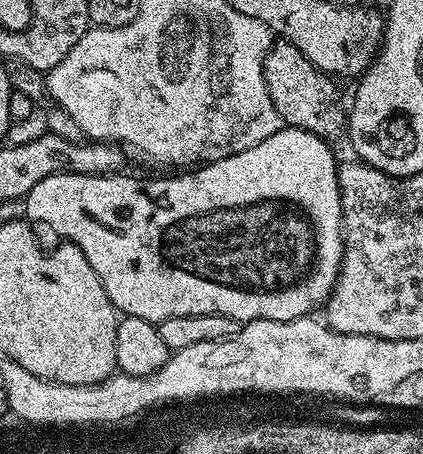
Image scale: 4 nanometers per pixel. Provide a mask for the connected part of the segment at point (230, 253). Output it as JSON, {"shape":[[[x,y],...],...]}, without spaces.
{"shape":[[[283,128],[278,130],[268,140],[264,140],[260,144],[256,144],[256,148],[248,148],[239,154],[233,154],[227,158],[221,158],[218,162],[205,163],[201,168],[195,169],[193,172],[182,172],[179,178],[129,178],[126,172],[116,174],[75,174],[73,172],[63,172],[53,174],[44,180],[40,180],[40,184],[36,184],[24,199],[26,203],[26,218],[31,223],[43,222],[44,225],[50,226],[50,230],[54,234],[59,234],[59,239],[65,240],[69,245],[80,248],[80,252],[84,252],[84,256],[88,260],[88,264],[92,264],[92,272],[96,272],[96,276],[100,276],[100,284],[104,284],[104,292],[108,292],[108,296],[112,300],[114,309],[123,315],[132,318],[143,318],[152,323],[163,322],[172,316],[196,316],[197,314],[223,314],[229,318],[235,318],[239,324],[247,322],[255,322],[257,318],[260,320],[284,320],[291,322],[297,318],[304,318],[315,313],[314,309],[325,307],[326,301],[330,299],[330,294],[334,290],[334,285],[338,279],[338,268],[342,264],[342,248],[344,245],[344,231],[342,228],[342,197],[338,191],[338,168],[336,165],[336,157],[329,150],[327,143],[319,138],[317,134],[311,134],[309,130],[296,130],[293,128]]]}

